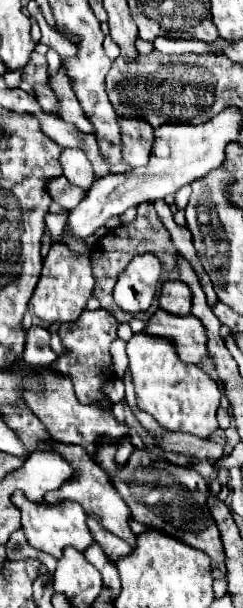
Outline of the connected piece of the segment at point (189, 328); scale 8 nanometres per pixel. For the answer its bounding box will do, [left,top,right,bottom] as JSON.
[147,310,207,364]

